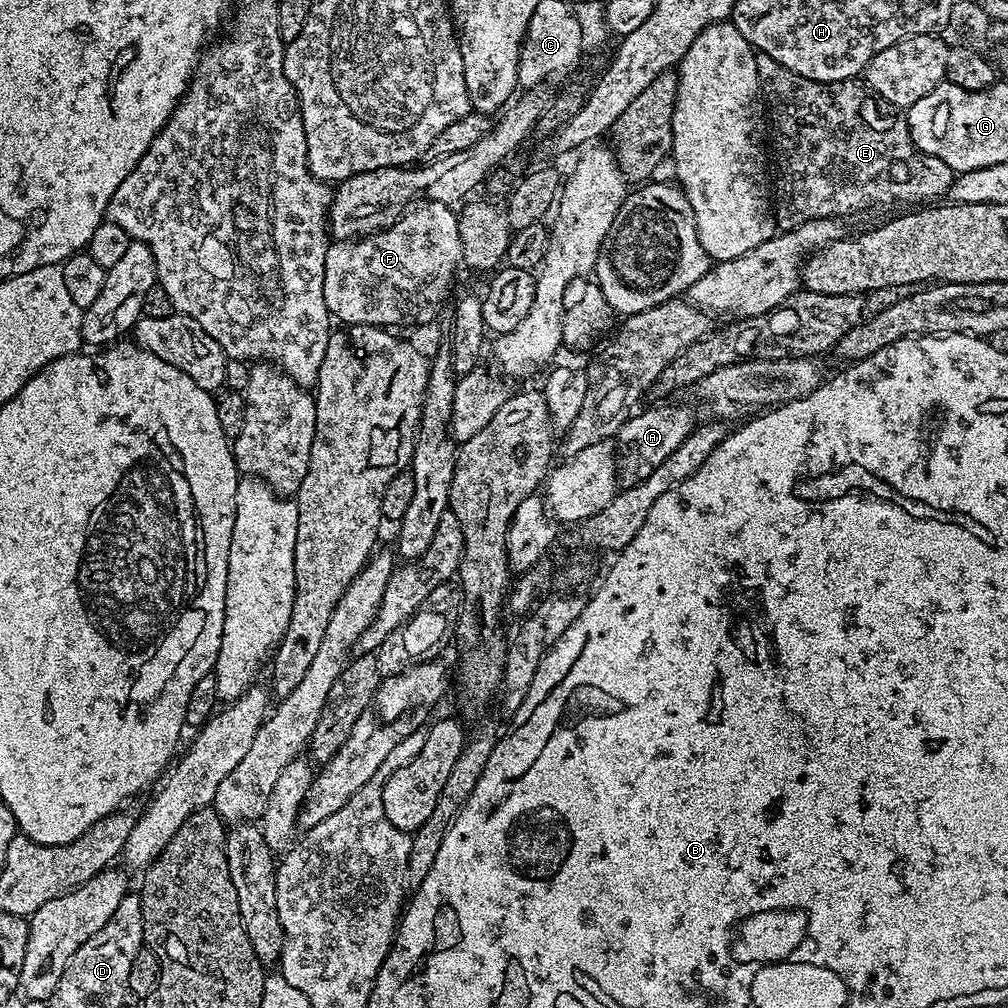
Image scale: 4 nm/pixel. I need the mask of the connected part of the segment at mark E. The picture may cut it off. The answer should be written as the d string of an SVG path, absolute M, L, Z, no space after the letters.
M760 54L756 60L758 78L767 82L767 99L776 103L776 109L770 112L770 124L773 129L776 127L774 211L777 229L796 228L808 220L845 218L871 204L888 204L891 200L932 202L940 198L935 196L943 192L945 195L951 189L954 173L940 160L932 160L923 175L912 175L904 182L891 177L889 157L905 160L913 155L909 124L904 118L878 122L875 129L864 124L871 101L859 96L861 91L855 86L855 80L823 84L786 70L786 66L769 56Z

